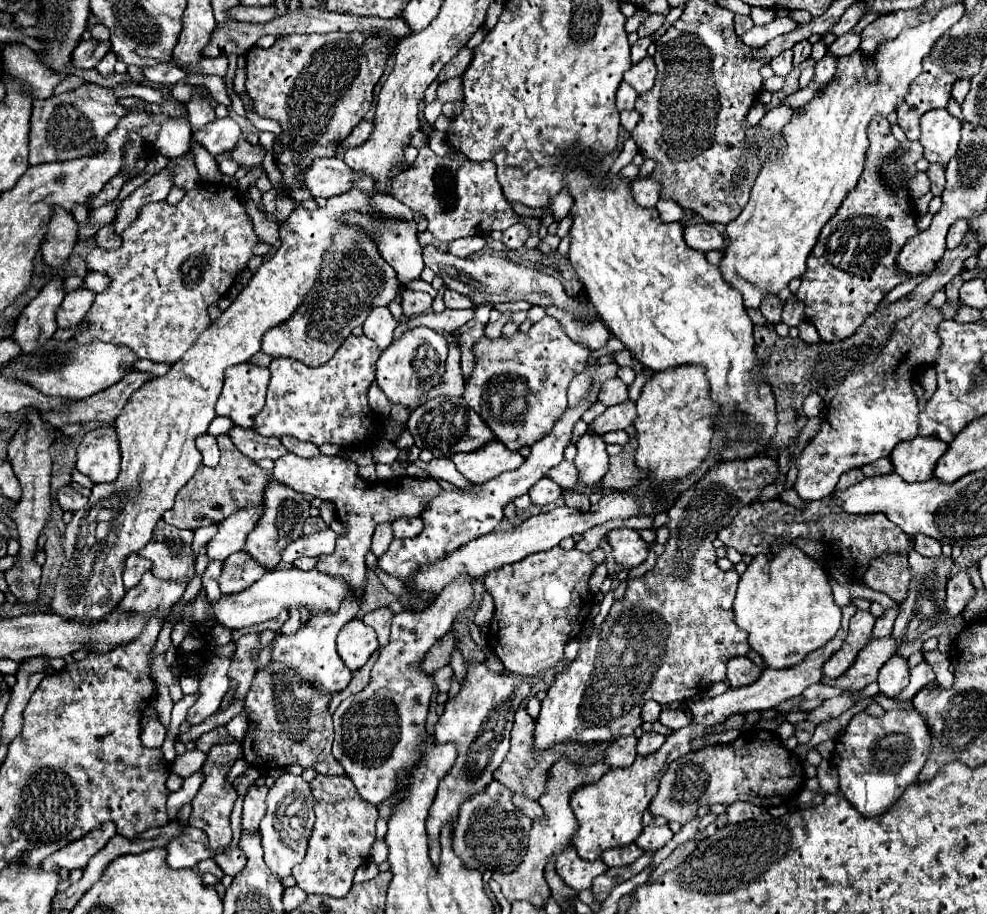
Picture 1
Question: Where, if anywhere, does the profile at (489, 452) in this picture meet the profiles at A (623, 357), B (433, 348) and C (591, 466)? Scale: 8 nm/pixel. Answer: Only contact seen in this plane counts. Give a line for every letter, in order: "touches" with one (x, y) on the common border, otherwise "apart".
A: apart
B: apart
C: apart

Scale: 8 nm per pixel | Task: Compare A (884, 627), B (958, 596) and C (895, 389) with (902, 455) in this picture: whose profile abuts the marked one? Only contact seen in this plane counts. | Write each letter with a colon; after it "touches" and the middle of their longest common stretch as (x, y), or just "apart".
A: apart
B: apart
C: touches (901, 443)

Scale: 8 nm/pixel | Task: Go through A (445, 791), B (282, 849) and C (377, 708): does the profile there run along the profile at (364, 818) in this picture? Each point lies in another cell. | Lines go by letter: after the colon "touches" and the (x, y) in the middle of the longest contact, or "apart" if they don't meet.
A: apart
B: touches (312, 829)
C: touches (358, 792)

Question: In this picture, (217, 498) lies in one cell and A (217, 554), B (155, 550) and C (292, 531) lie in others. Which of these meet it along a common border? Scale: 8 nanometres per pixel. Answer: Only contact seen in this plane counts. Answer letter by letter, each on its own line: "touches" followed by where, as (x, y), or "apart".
A: touches (239, 510)
B: touches (175, 526)
C: touches (264, 490)

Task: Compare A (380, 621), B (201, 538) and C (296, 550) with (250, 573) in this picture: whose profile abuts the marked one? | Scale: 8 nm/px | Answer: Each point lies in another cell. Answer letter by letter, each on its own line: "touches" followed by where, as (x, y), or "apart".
A: apart
B: apart
C: apart

